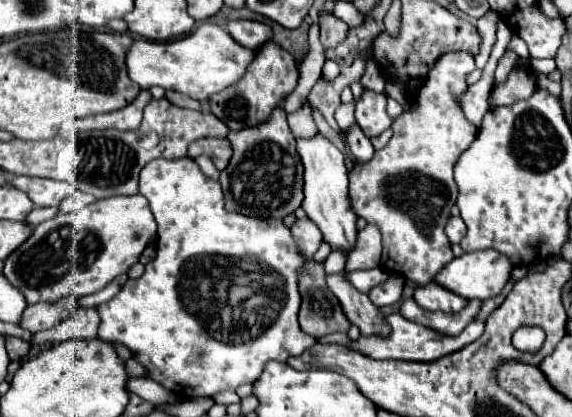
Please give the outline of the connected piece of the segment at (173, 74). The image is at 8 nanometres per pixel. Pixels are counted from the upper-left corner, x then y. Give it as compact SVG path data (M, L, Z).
M201 22L193 34L181 40L173 42L135 40L133 48L129 48L127 52L127 68L131 80L137 82L141 88L161 86L165 90L175 90L201 102L237 84L241 76L245 76L247 66L253 62L255 56L257 56L255 50L241 46L221 26Z

